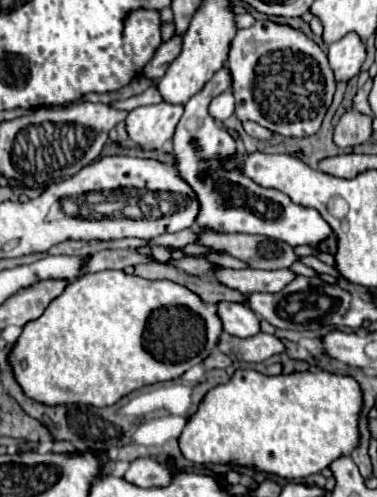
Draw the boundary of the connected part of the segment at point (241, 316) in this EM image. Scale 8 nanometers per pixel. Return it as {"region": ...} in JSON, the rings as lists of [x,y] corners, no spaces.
{"region":[[[218,302],[216,314],[222,322],[224,332],[236,336],[236,338],[250,338],[260,332],[260,320],[256,314],[238,302]]]}

